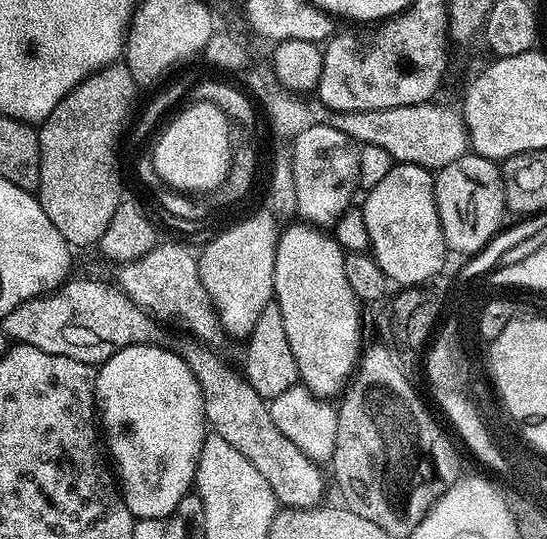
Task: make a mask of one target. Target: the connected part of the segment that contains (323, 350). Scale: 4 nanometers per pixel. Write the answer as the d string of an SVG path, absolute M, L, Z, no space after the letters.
M297 223L290 225L285 232L283 229L276 242L274 303L282 310L282 326L286 326L286 338L290 342L290 350L294 350L294 358L298 362L303 387L309 388L318 396L332 398L332 395L335 397L347 385L362 350L361 305L346 282L344 265L346 253L340 247L336 237L311 223Z

